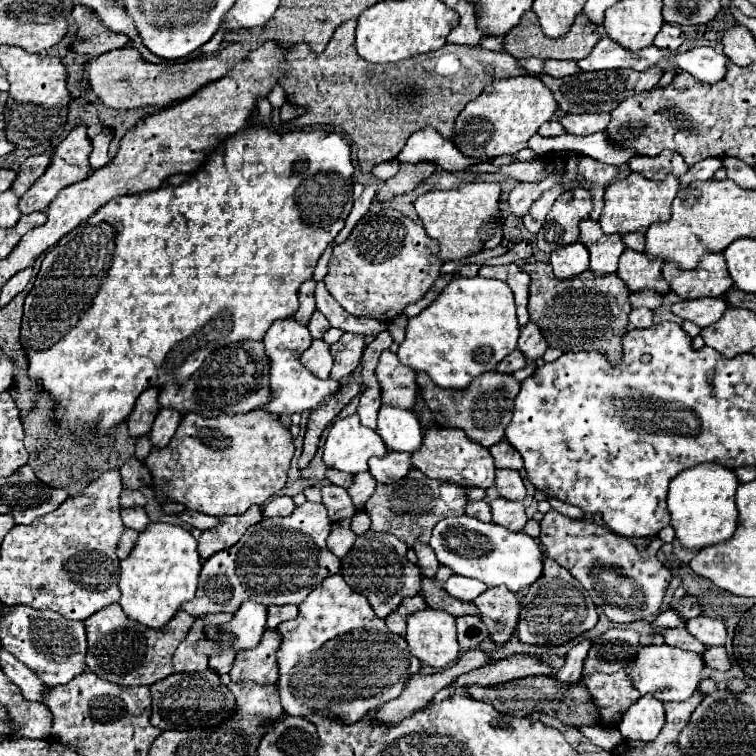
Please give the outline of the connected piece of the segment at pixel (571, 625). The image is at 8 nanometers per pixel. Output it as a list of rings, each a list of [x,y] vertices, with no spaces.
[[[544,558],[542,576],[528,588],[528,594],[522,598],[522,612],[518,620],[518,636],[526,644],[566,644],[578,634],[594,628],[598,622],[596,606],[586,596],[586,590],[566,568],[556,564],[550,558]]]

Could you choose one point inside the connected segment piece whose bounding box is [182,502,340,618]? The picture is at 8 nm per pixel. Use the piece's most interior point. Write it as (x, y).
(278, 561)

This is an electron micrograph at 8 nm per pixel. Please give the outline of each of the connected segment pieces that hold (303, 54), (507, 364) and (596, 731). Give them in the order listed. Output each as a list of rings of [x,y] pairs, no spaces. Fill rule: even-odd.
[[[356,20],[340,24],[322,54],[310,52],[308,44],[298,44],[288,52],[288,74],[280,78],[286,102],[306,106],[306,112],[286,122],[290,128],[310,128],[320,124],[340,126],[358,150],[360,172],[372,172],[374,164],[394,160],[408,136],[432,126],[442,138],[452,136],[452,122],[466,102],[478,98],[482,90],[502,78],[526,76],[520,62],[506,52],[492,52],[484,46],[446,44],[440,50],[402,60],[402,64],[366,64],[354,48]],[[446,60],[446,68],[442,68]]]
[[[514,350],[510,356],[506,356],[500,364],[498,364],[498,372],[506,372],[506,374],[512,374],[512,372],[516,372],[516,370],[520,370],[520,368],[524,368],[526,366],[526,358],[524,358],[524,354],[520,352],[520,350]]]
[[[582,726],[580,732],[602,750],[614,750],[622,742],[622,734],[616,728],[606,726]]]

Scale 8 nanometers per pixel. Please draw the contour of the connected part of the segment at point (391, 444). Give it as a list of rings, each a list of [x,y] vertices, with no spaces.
[[[382,406],[378,412],[378,430],[388,450],[416,452],[422,444],[422,428],[414,412],[398,406]]]

